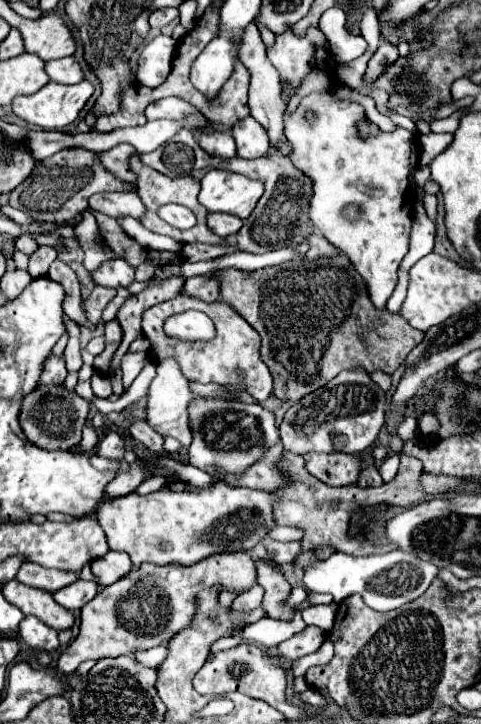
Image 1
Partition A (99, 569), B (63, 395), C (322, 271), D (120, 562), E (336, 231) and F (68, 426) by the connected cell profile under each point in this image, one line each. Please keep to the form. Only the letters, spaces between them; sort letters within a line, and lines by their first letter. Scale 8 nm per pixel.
A D
B F
C
E

